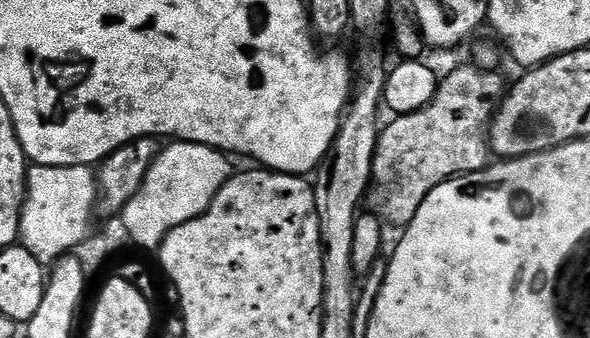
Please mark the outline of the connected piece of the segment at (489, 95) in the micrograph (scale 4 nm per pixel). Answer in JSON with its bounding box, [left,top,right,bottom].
[368,64,508,225]

